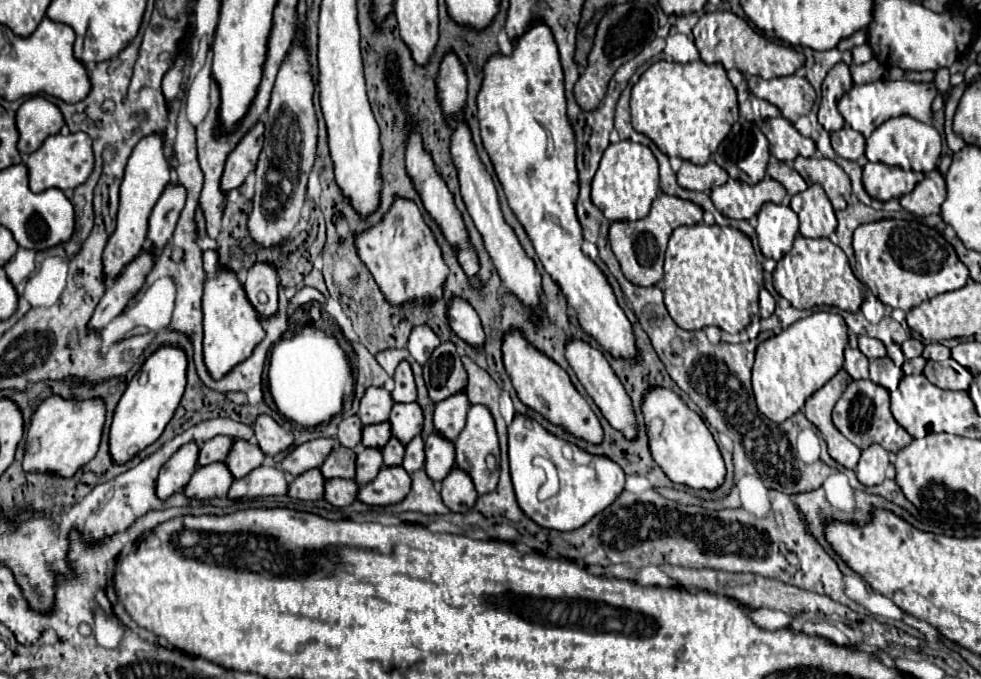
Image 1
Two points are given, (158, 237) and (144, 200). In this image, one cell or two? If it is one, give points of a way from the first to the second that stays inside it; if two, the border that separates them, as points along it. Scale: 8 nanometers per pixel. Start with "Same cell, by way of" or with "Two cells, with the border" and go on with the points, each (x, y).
Two cells, with the border (147, 246), (146, 237), (149, 216), (165, 188), (171, 183)

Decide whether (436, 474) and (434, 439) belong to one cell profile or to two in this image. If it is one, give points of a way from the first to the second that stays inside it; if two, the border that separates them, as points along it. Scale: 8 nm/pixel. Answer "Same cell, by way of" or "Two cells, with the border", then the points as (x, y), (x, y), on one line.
Same cell, by way of (445, 463)

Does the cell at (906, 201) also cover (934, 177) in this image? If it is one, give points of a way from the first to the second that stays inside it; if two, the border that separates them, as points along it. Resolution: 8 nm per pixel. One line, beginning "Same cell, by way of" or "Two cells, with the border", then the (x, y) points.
Same cell, by way of (906, 202), (936, 198), (940, 185)

